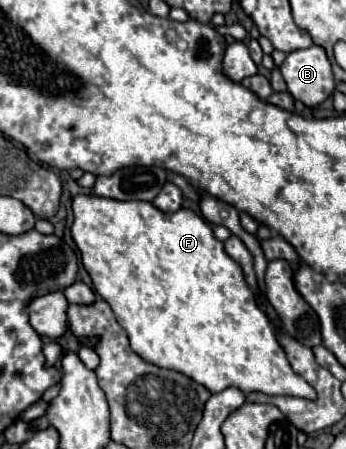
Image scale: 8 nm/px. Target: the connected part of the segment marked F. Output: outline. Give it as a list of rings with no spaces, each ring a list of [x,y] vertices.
[[[75,195],[71,207],[73,207],[71,237],[73,237],[73,241],[75,241],[75,245],[77,245],[79,253],[81,253],[81,263],[87,269],[95,291],[111,305],[119,325],[127,331],[129,341],[131,341],[131,349],[135,353],[139,353],[147,363],[159,365],[163,369],[173,369],[173,371],[185,373],[193,381],[205,385],[211,393],[219,393],[219,391],[223,391],[227,387],[237,387],[237,389],[241,389],[245,393],[249,393],[249,391],[263,391],[265,395],[293,395],[293,397],[315,399],[315,389],[291,369],[291,365],[289,365],[289,361],[285,357],[285,351],[277,343],[277,337],[273,333],[271,321],[257,307],[255,293],[243,281],[243,273],[241,273],[239,265],[225,253],[223,243],[213,235],[213,229],[209,227],[209,223],[203,217],[199,217],[191,209],[179,209],[175,213],[163,213],[161,209],[157,209],[149,201],[117,201],[117,199],[97,197],[97,195]]]

